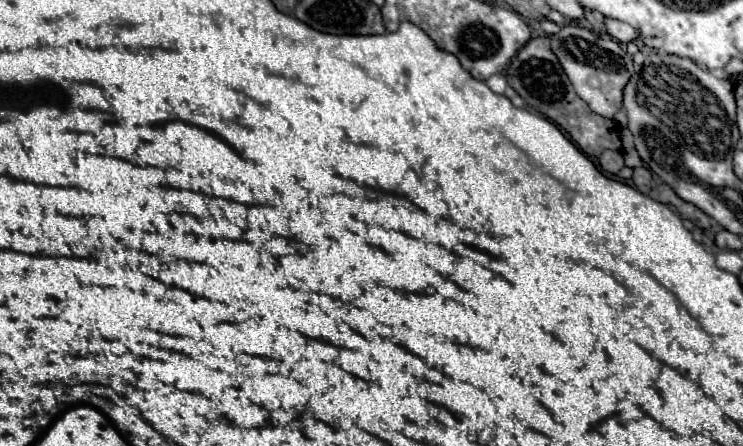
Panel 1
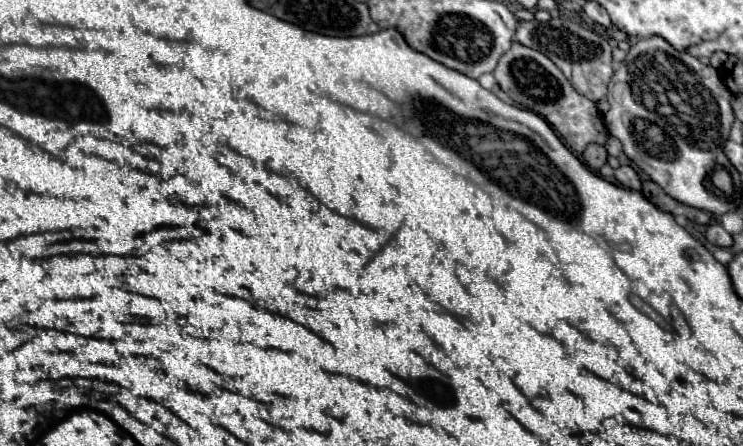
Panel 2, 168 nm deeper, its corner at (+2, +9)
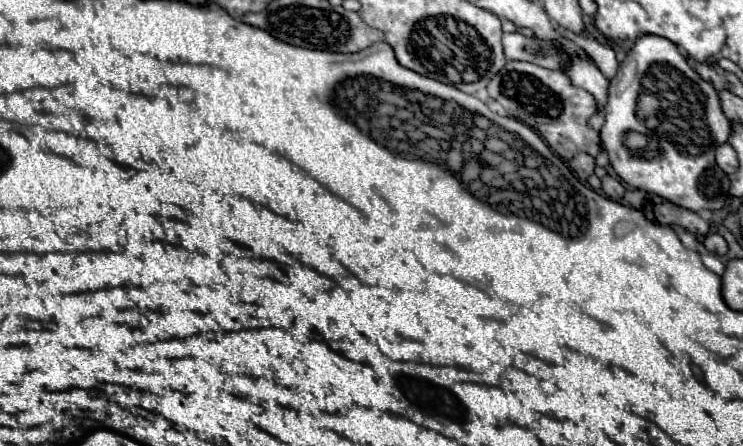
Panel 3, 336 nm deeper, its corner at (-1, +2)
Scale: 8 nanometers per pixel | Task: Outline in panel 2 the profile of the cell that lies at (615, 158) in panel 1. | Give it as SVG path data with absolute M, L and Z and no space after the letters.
M587 145L587 149L583 151L583 159L591 171L597 171L601 165L607 163L607 151L603 145Z

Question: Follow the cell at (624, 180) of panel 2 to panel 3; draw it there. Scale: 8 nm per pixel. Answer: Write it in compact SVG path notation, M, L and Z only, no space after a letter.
M612 176L602 178L602 190L604 190L612 200L616 200L616 202L620 202L622 196L624 196L624 192L626 192L624 184L622 184L618 178L612 178Z

